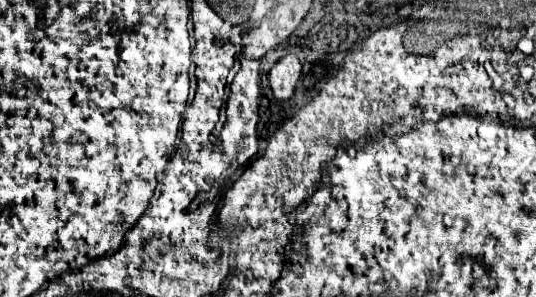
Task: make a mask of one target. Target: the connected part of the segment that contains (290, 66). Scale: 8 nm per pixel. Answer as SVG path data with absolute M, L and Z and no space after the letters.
M289 54L281 58L269 72L269 86L277 100L287 100L293 96L295 84L301 76L301 62L297 56Z

